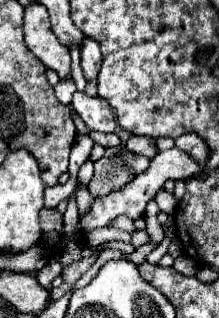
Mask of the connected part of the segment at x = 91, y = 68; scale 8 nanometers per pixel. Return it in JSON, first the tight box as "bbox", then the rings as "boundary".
{"bbox":[80,38,102,82],"boundary":[[[86,38],[80,54],[82,54],[82,70],[84,70],[86,80],[96,82],[96,76],[100,72],[100,60],[102,60],[100,44],[96,44],[96,40],[92,40],[92,38]]]}

